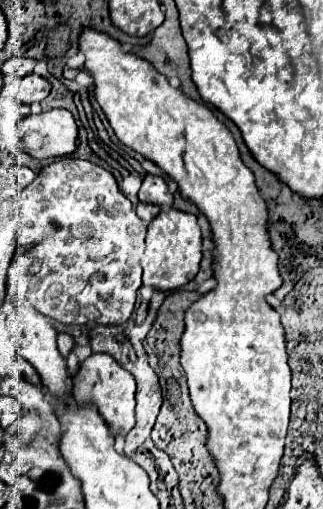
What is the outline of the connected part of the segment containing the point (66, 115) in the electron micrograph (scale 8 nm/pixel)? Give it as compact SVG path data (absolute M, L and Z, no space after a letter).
M52 109L40 115L28 115L20 123L22 131L22 141L26 145L26 153L36 157L36 159L54 159L62 155L70 155L76 151L76 137L78 137L78 127L70 111L66 109Z

